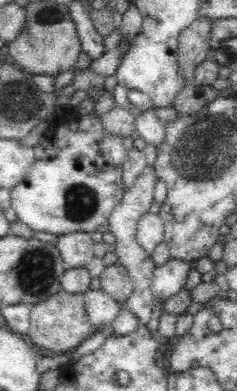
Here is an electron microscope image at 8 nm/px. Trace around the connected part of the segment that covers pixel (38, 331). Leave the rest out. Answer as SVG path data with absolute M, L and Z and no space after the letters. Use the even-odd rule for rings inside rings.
M60 289L40 303L28 304L28 309L30 310L30 323L26 334L36 348L44 347L55 353L58 351L71 353L95 331L89 322L82 292L68 293Z

